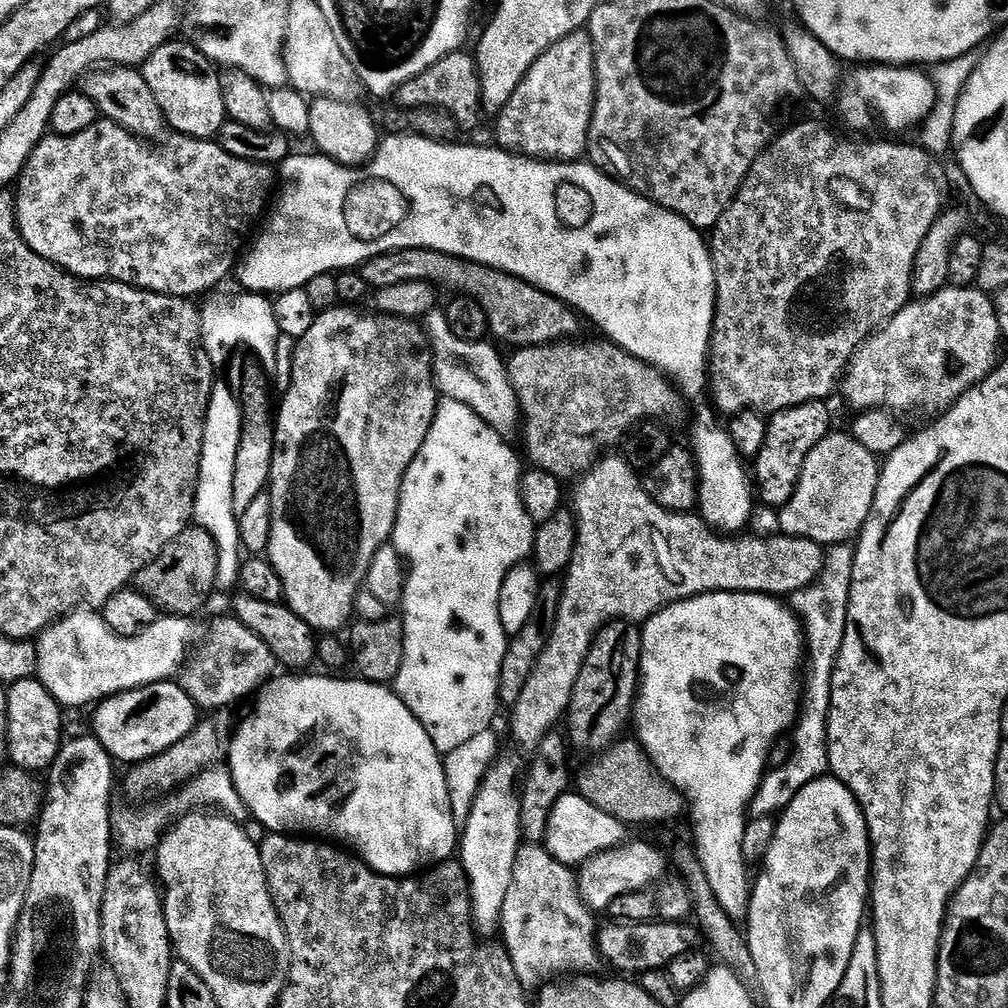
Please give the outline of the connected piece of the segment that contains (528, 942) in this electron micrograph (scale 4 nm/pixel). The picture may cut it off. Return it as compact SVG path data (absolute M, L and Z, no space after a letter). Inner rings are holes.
M525 843L517 854L517 862L513 868L513 881L510 882L509 893L506 894L502 906L499 931L503 934L503 947L508 949L508 956L517 966L530 966L530 946L576 946L576 952L588 954L590 948L598 948L598 924L592 921L593 913L584 904L577 888L577 881L569 865L558 862L549 854L547 847L539 843Z

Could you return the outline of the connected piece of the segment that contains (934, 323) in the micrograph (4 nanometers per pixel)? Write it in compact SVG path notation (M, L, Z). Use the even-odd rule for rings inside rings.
M947 286L932 296L916 298L905 304L904 309L893 320L869 336L864 347L851 357L842 380L842 388L844 384L845 394L860 407L858 408L860 410L877 410L885 404L897 404L910 398L916 398L918 403L923 405L933 399L928 390L934 382L941 386L945 381L951 383L957 379L957 369L952 369L952 356L958 360L961 369L965 371L974 369L975 375L972 379L978 384L996 367L998 363L996 350L1000 343L1002 337L993 297L989 293L981 292L975 286L970 288Z

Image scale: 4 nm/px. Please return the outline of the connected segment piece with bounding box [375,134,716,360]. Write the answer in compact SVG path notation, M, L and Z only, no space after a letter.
M395 135L388 136L385 140L383 137L375 155L380 159L376 168L380 168L380 172L384 172L388 180L396 176L396 180L400 180L400 188L404 188L404 192L408 192L408 196L416 200L416 208L420 208L420 196L428 196L428 192L436 192L436 196L440 196L440 204L448 204L448 200L452 200L452 244L440 244L440 252L445 252L447 256L459 256L461 260L470 260L474 264L484 264L487 268L497 268L500 272L525 280L527 284L532 284L543 292L549 292L556 299L563 300L585 321L593 320L611 343L618 345L623 352L637 356L639 360L646 359L648 354L660 358L664 350L680 352L690 358L694 356L702 328L712 328L712 323L716 320L716 271L712 261L712 249L701 229L686 222L678 214L660 208L644 196L633 192L607 171L588 162L541 162L536 158L506 152L499 146L475 148L472 144L460 144L461 142L438 144L425 136Z

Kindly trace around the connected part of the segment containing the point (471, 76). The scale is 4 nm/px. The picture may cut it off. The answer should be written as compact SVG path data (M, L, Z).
M467 51L450 53L436 65L430 66L425 73L410 78L394 92L394 100L405 108L438 108L450 113L457 125L476 128L482 117L482 101L480 99L480 75L476 69L476 61Z

